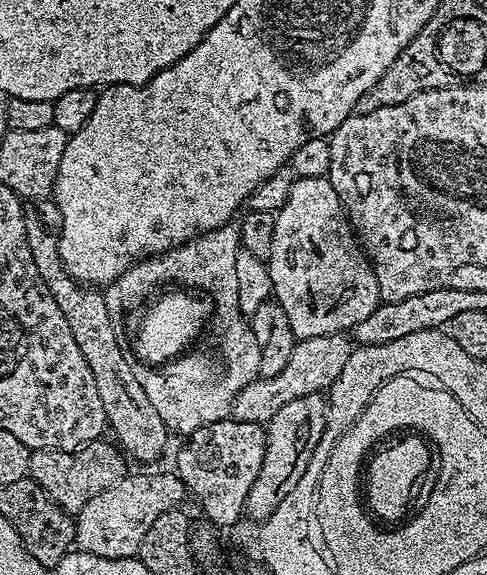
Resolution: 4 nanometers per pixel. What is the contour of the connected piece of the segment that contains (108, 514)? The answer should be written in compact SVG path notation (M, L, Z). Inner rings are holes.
M125 473L115 485L110 485L110 489L98 493L98 497L86 501L86 505L82 505L82 509L75 512L75 546L86 553L94 553L94 557L131 559L139 556L142 537L146 537L146 529L154 525L154 517L162 517L162 513L177 510L184 495L186 499L184 482L175 473L169 475Z

